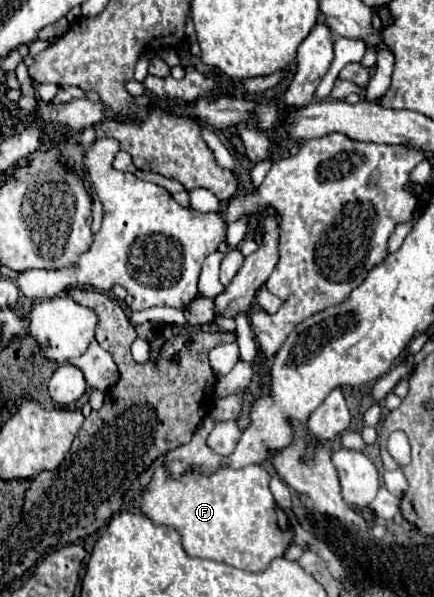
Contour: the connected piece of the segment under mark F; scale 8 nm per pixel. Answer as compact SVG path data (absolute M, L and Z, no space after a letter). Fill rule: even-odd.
M258 464L236 470L227 467L208 477L192 473L182 479L170 479L166 467L158 467L142 497L142 513L146 513L154 523L174 527L182 535L184 551L190 557L206 557L246 571L264 571L272 559L284 555L294 535L284 511L276 505L270 493L270 479L270 474Z

